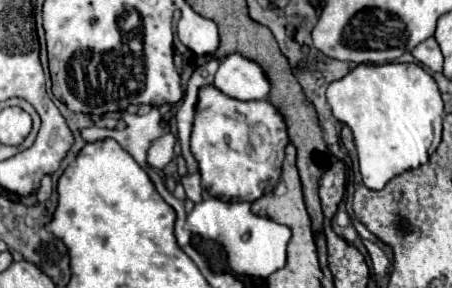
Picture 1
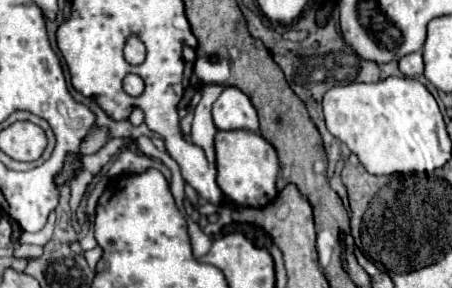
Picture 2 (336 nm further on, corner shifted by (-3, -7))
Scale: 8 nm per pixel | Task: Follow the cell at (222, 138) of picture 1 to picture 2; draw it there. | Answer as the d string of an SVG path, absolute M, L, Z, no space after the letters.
M218 131L214 137L216 145L216 169L218 187L222 193L242 207L264 207L278 195L276 177L280 171L276 149L254 131Z

